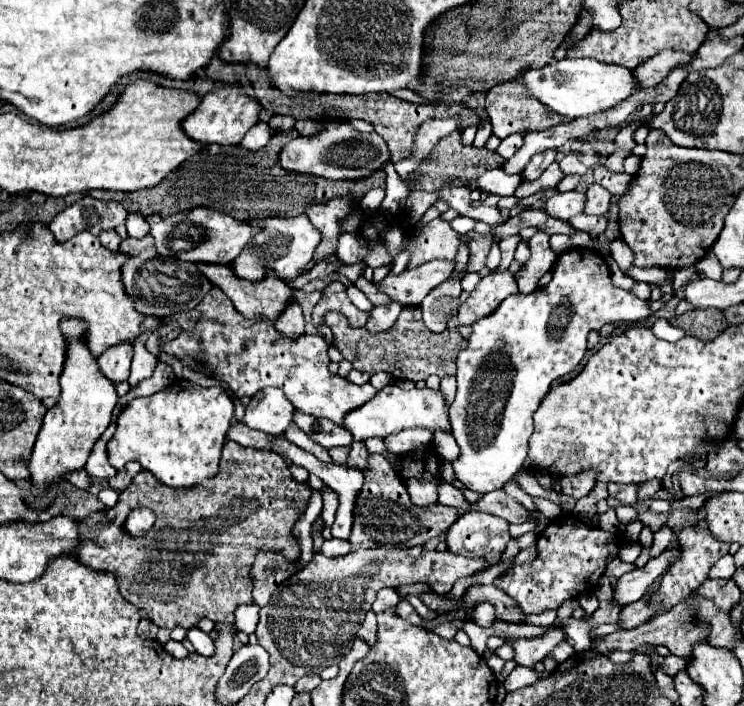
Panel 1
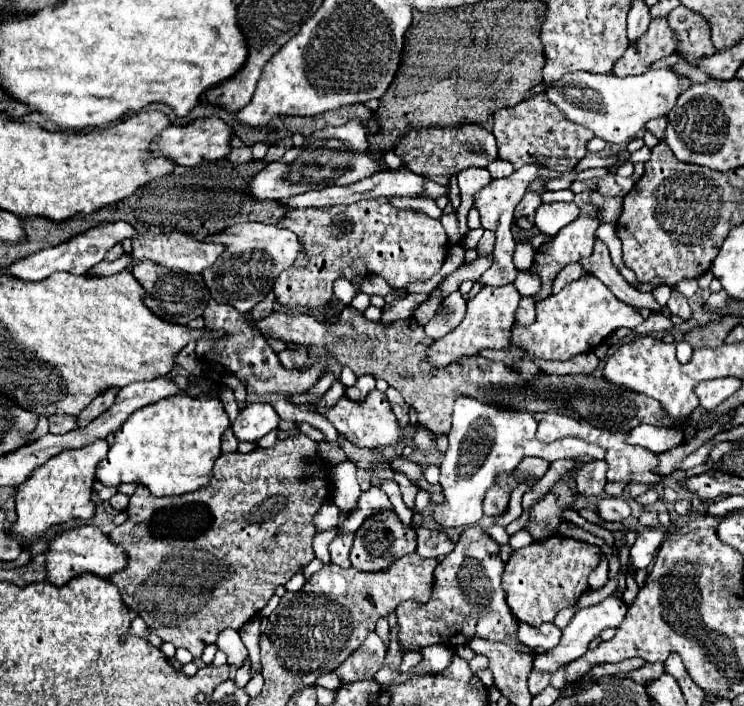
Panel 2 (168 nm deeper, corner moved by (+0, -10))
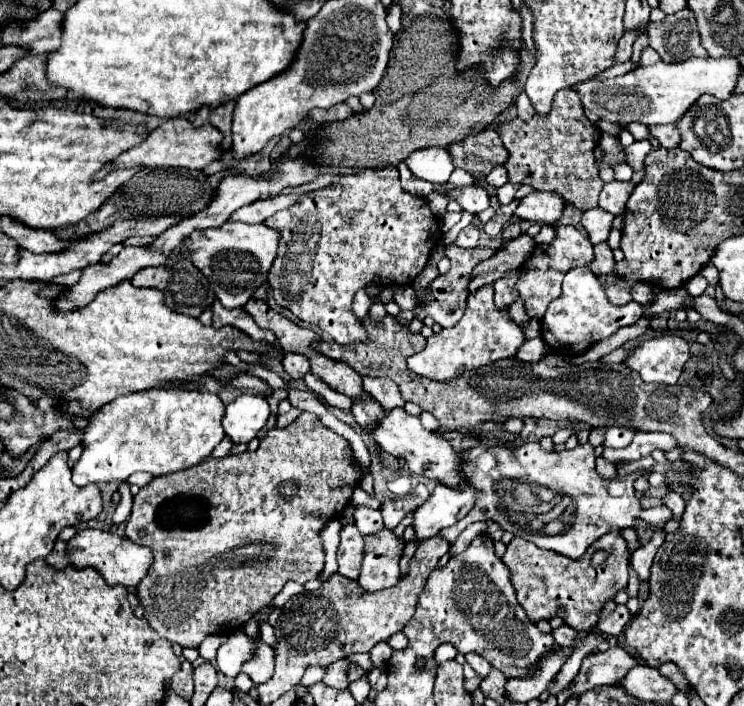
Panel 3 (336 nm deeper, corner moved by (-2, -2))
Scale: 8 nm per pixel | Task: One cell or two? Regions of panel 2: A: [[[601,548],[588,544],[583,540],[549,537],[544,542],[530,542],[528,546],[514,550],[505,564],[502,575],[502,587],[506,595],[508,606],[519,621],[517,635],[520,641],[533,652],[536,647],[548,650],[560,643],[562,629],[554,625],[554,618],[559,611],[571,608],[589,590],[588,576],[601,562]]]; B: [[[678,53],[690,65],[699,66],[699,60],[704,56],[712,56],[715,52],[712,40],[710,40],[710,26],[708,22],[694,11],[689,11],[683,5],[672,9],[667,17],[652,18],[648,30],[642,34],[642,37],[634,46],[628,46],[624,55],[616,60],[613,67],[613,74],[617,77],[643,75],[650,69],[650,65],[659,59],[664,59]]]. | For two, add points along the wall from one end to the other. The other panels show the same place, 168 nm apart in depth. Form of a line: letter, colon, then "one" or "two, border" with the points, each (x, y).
A: two, border (519, 622), (525, 622), (532, 626), (538, 626), (544, 622), (553, 622)
B: two, border (665, 17), (666, 24), (674, 32), (676, 51)

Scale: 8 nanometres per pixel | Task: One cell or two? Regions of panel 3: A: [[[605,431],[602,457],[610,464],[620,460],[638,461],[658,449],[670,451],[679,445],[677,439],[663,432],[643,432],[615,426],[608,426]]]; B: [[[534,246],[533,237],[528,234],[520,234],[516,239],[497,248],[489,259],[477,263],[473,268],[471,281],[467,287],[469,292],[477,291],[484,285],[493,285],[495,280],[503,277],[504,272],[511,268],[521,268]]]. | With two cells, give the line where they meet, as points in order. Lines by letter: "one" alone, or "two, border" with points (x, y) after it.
A: two, border (639, 432), (625, 447), (606, 446), (604, 448)
B: two, border (503, 273), (501, 271), (489, 271), (477, 274), (471, 278)

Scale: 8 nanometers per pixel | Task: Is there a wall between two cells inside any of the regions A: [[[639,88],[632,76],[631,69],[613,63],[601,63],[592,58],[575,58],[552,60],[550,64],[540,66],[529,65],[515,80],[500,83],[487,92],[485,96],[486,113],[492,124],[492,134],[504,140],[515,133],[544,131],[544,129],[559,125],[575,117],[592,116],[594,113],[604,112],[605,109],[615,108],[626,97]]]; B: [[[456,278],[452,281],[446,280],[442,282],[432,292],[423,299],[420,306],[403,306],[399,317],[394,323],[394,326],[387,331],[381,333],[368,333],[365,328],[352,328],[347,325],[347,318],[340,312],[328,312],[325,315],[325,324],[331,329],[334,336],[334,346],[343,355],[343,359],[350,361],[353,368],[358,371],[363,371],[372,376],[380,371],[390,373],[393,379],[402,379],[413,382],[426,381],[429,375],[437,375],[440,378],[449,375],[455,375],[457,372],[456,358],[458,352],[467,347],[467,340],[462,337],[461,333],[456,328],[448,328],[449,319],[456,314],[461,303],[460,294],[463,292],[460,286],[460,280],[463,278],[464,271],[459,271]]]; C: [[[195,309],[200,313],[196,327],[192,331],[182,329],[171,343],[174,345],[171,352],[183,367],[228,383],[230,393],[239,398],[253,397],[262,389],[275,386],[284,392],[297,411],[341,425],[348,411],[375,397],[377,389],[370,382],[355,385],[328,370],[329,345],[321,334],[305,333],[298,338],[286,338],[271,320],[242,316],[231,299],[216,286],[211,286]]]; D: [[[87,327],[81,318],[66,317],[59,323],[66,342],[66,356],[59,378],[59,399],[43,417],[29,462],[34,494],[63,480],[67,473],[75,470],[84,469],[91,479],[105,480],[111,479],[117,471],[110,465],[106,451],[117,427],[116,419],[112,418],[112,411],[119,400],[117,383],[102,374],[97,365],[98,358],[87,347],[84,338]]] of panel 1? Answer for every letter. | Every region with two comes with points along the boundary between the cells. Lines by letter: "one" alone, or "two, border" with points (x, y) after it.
A: two, border (515, 80), (524, 86), (530, 96), (567, 119)
B: two, border (420, 306), (419, 309), (424, 323), (430, 329), (440, 331), (447, 328)
C: one
D: two, border (111, 417), (107, 427), (91, 448), (83, 468)

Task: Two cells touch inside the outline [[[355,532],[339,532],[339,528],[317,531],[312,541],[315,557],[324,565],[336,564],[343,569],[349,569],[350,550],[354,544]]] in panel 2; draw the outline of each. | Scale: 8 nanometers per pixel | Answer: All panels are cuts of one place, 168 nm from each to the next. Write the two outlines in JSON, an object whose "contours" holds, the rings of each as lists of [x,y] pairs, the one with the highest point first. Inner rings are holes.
{"contours":[[[[339,528],[327,529],[327,531],[317,531],[314,534],[312,541],[313,551],[315,557],[318,558],[324,565],[331,564],[331,558],[329,554],[329,545],[333,541],[334,537],[337,536]]],[[[337,532],[337,536],[334,537],[329,545],[331,564],[336,564],[336,566],[340,566],[343,569],[350,568],[350,550],[352,544],[354,544],[354,538],[355,532]]]]}

